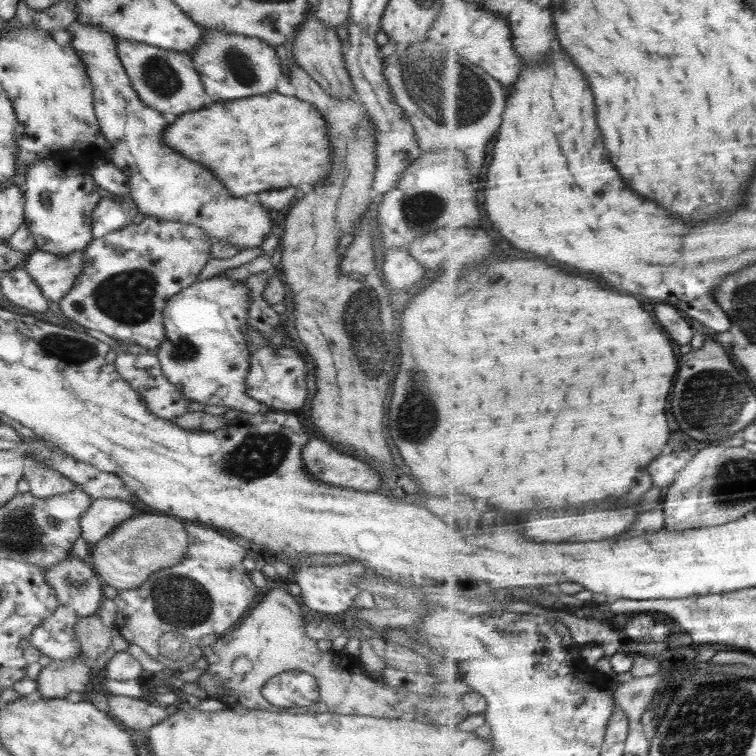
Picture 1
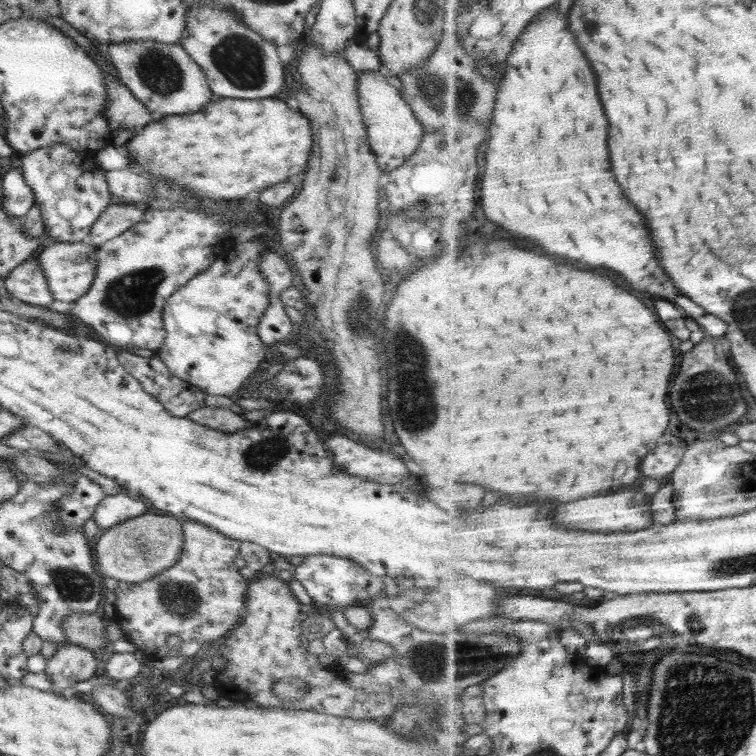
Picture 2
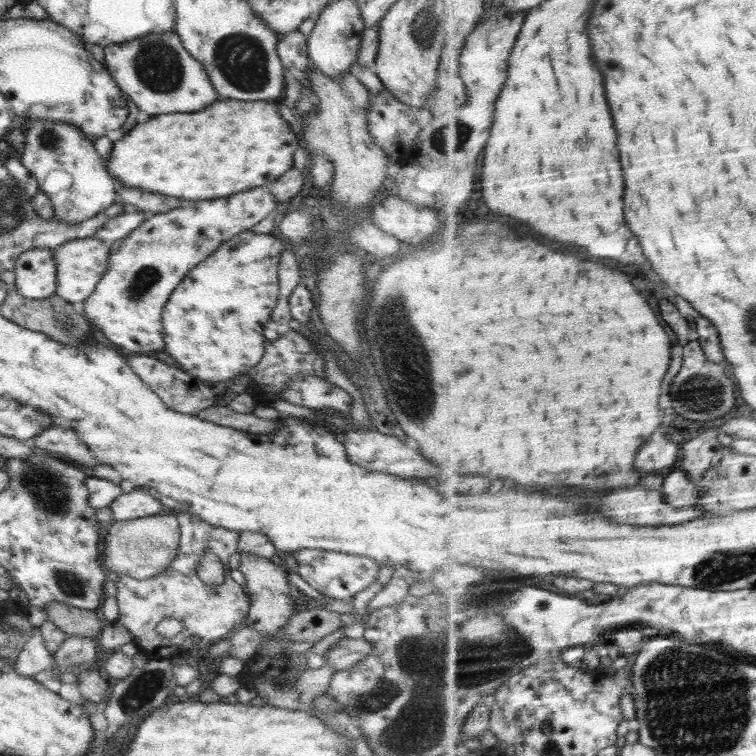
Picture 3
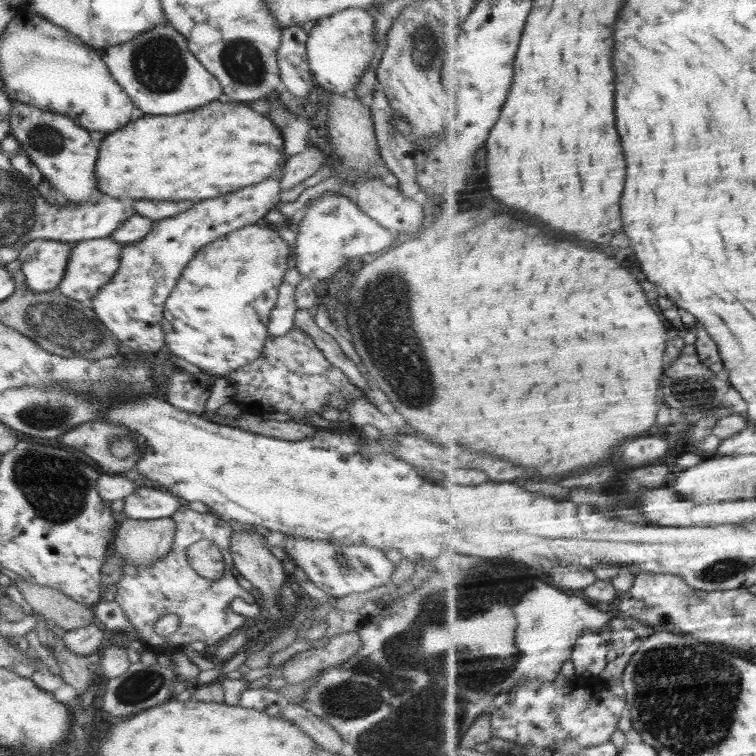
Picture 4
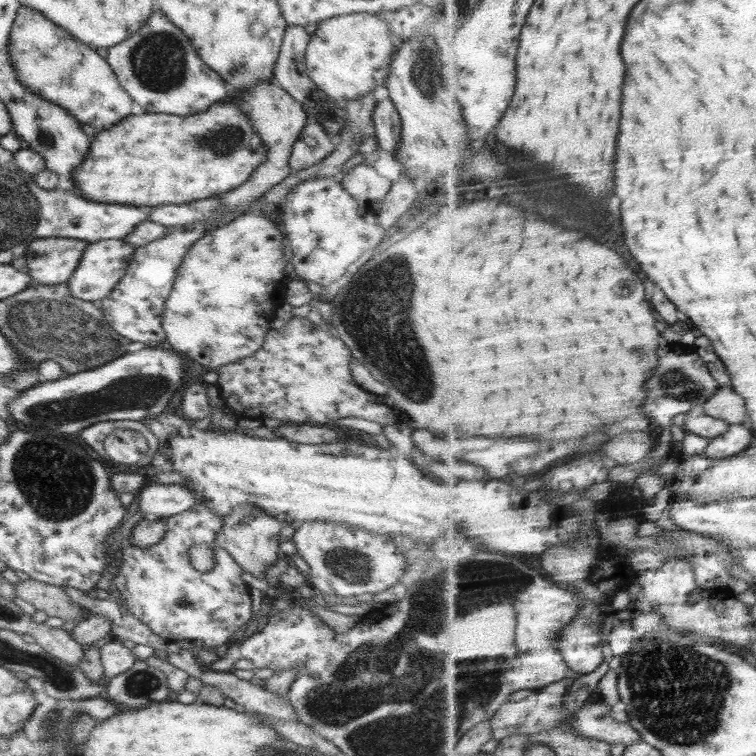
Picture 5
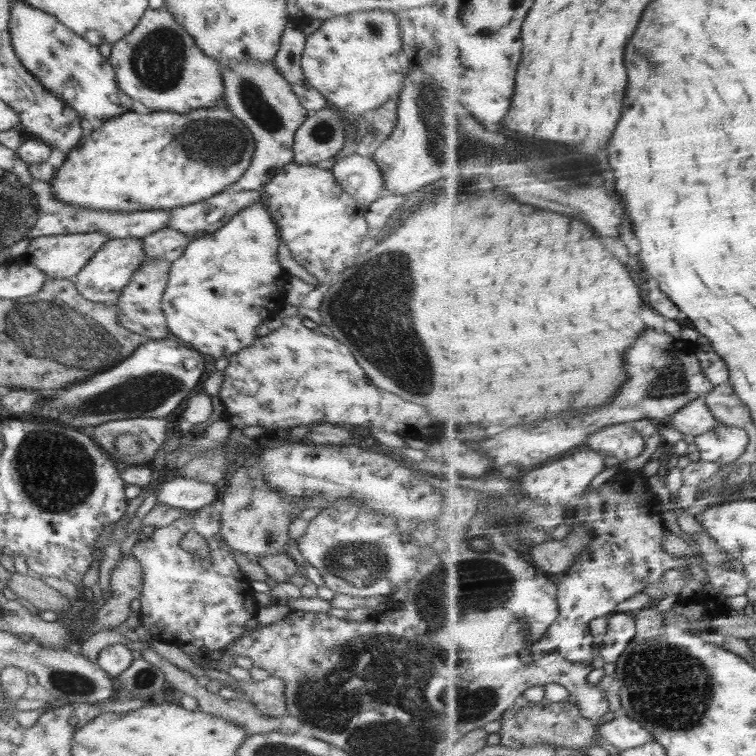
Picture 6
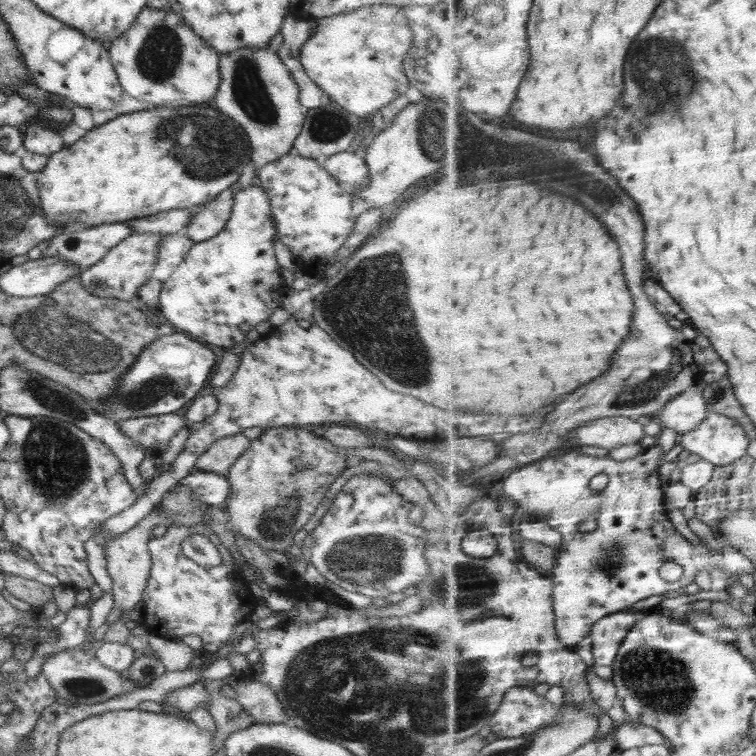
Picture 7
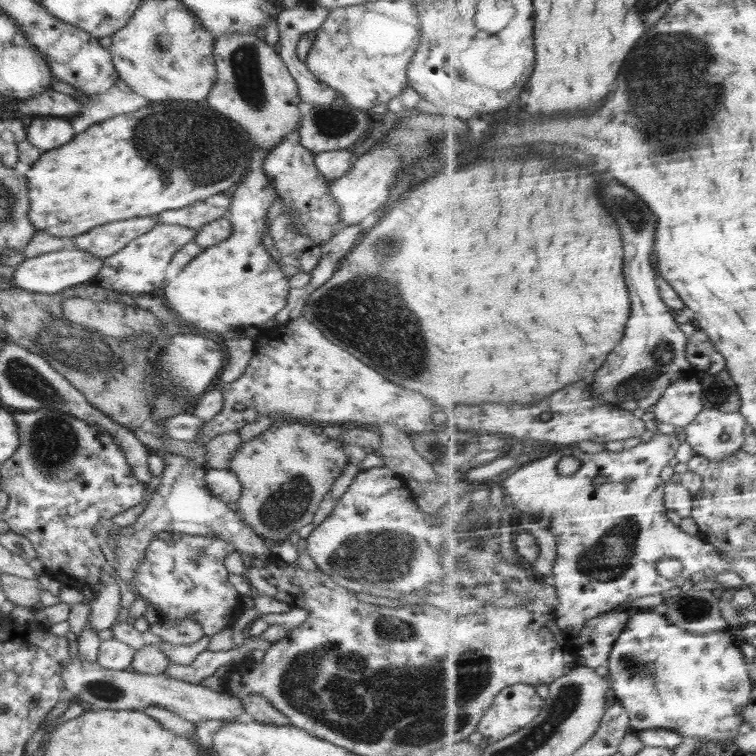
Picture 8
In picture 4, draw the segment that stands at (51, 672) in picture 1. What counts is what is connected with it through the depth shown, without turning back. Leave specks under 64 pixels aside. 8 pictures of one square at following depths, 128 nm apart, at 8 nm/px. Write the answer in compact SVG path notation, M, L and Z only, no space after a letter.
M98 623L92 626L83 626L76 630L65 631L61 638L72 653L80 656L93 656L101 647L104 640L104 627Z

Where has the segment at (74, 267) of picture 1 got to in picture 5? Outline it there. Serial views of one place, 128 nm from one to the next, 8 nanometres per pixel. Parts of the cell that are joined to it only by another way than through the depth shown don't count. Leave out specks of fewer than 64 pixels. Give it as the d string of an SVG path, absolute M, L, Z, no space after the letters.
M123 238L90 243L82 253L82 258L80 258L76 270L66 282L70 294L74 298L90 302L99 302L106 298L114 288L114 285L124 276L129 258L134 249L136 247L126 242Z

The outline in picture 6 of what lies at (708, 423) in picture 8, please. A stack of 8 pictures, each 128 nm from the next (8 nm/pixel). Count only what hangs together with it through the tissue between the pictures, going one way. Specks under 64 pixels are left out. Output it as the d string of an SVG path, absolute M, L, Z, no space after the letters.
M721 422L718 429L696 437L696 444L701 450L702 460L726 465L738 460L746 452L750 436L748 430Z

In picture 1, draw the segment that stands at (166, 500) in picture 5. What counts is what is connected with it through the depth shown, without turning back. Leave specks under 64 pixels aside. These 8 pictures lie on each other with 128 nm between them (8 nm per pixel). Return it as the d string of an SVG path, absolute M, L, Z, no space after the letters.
M94 499L80 518L80 537L90 545L113 531L116 525L134 517L137 506L114 499Z

